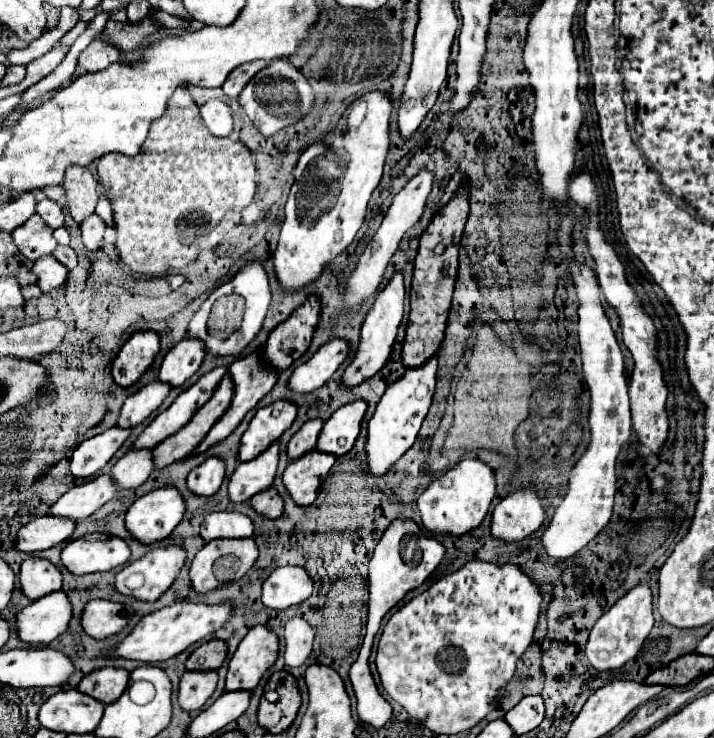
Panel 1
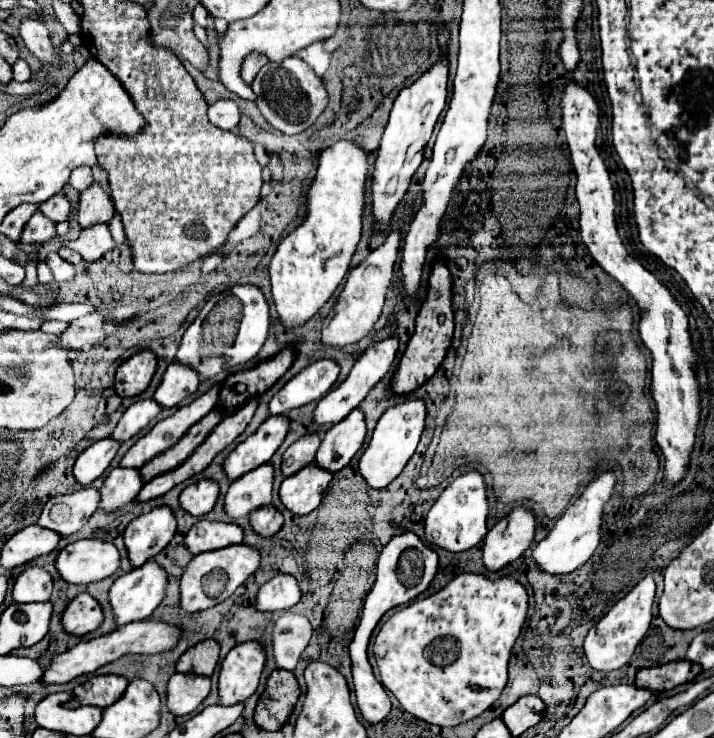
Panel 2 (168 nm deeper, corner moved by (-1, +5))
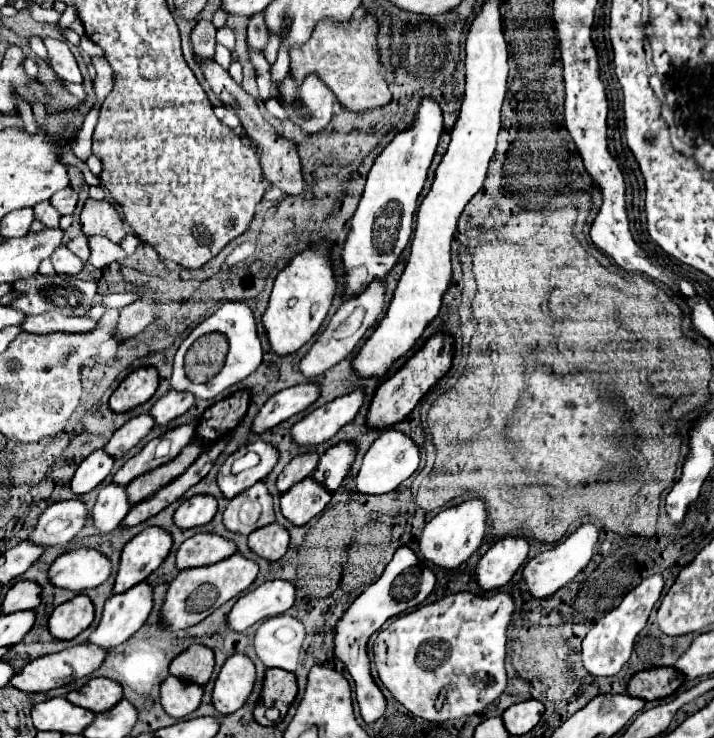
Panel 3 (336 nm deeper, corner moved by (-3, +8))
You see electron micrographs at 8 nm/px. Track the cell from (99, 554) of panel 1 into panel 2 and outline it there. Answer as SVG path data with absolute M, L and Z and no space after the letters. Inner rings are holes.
M81 539L57 557L57 571L67 583L93 583L113 575L119 569L119 551L113 543L101 539Z

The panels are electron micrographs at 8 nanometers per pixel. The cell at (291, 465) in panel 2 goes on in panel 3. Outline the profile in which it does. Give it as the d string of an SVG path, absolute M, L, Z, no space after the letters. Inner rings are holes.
M303 454L303 456L297 456L291 460L289 466L285 466L285 470L281 472L279 480L277 480L277 490L283 494L287 492L291 486L295 486L297 482L309 478L313 474L313 470L317 468L319 464L319 456L317 454Z

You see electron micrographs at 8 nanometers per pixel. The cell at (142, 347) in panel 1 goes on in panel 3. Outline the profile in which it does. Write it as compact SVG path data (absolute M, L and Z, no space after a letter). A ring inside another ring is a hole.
M141 368L129 374L119 388L113 392L109 400L109 408L113 412L129 412L141 404L145 404L157 390L159 376L155 368Z

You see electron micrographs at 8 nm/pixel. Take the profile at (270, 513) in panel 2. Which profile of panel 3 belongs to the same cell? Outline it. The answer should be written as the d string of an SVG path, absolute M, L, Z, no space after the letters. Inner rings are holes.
M277 522L269 524L267 528L259 528L259 532L249 536L249 548L269 562L281 560L287 552L287 546L289 546L289 532Z

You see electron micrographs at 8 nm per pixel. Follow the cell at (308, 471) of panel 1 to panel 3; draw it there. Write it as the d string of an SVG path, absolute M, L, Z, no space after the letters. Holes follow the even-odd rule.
M307 478L303 484L295 484L291 492L281 496L281 512L291 524L303 526L321 514L329 502L331 494L321 484L315 484L315 480Z

